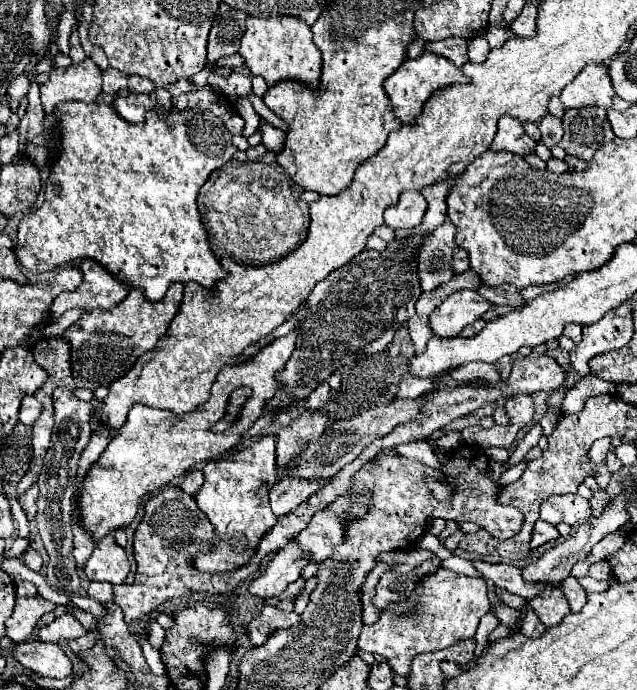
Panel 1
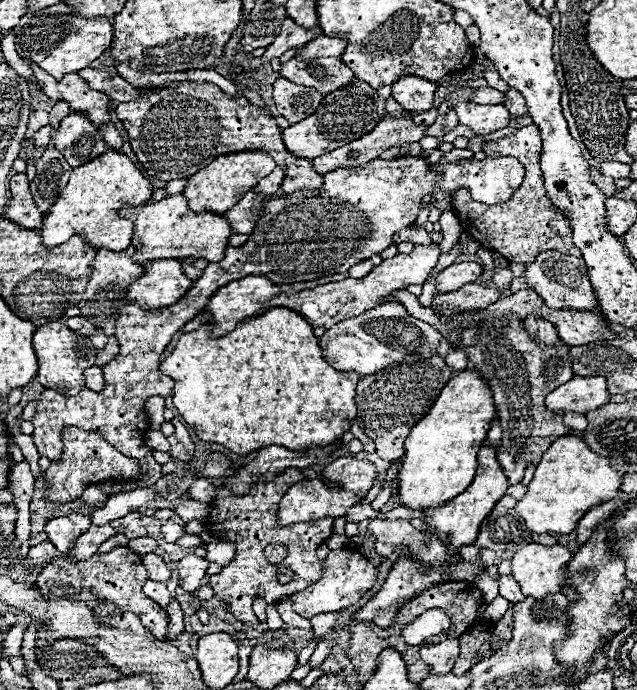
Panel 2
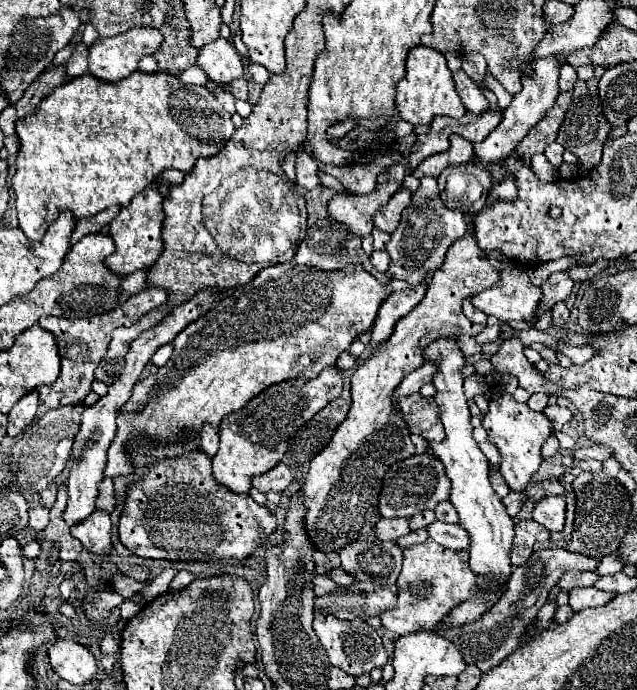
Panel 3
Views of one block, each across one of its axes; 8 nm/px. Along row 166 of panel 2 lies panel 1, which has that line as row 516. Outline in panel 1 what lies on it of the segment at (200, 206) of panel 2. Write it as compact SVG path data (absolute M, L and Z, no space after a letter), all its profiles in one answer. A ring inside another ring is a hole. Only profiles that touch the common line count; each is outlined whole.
M266 436L258 442L252 442L240 450L224 456L224 462L220 462L220 458L208 462L202 472L204 472L204 484L196 494L196 504L210 520L216 536L212 538L212 542L210 542L212 546L208 552L198 552L196 556L192 556L192 566L200 572L238 570L252 560L262 536L276 524L276 518L274 518L270 504L268 504L268 492L276 484L276 442L274 442L274 436Z

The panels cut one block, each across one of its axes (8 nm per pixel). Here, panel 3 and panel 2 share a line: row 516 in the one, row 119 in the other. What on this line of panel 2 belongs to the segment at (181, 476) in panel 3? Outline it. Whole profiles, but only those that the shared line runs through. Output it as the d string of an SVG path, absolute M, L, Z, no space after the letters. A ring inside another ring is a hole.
M180 82L180 84L174 84L172 88L156 90L156 92L136 98L136 100L130 100L130 102L110 100L110 108L122 120L122 124L128 132L130 146L132 146L136 158L140 160L140 164L144 166L146 174L152 178L158 178L162 182L170 182L176 178L188 178L190 174L202 170L202 166L208 166L214 158L218 158L218 154L230 154L230 152L238 152L238 150L266 150L276 160L276 164L286 170L286 176L282 180L282 190L286 194L292 194L292 192L298 192L304 188L314 190L314 188L322 186L322 176L312 170L312 160L296 158L286 150L286 146L282 142L282 128L276 124L274 116L266 114L264 108L250 104L244 96L230 96L230 94L222 92L216 84Z

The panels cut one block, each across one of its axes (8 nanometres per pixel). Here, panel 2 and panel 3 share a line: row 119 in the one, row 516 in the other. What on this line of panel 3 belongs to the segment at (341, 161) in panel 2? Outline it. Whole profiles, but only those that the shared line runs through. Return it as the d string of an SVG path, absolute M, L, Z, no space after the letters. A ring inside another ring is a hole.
M414 454L402 462L390 466L384 476L384 486L380 492L380 514L384 518L412 518L416 512L434 510L440 502L450 498L450 480L446 478L442 460L438 456Z

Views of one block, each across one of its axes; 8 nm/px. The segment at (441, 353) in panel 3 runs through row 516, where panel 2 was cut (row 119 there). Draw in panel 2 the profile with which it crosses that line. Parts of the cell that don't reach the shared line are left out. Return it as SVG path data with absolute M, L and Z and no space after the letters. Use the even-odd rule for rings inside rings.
M462 102L454 106L460 124L472 128L476 134L490 134L494 130L502 130L510 122L510 112L504 108L504 104L496 106L480 106L474 102Z

